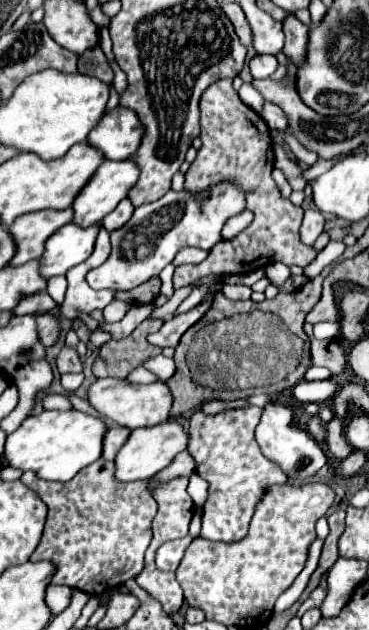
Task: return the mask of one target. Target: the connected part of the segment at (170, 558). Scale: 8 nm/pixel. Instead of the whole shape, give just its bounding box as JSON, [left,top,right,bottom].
[156,535,190,572]

